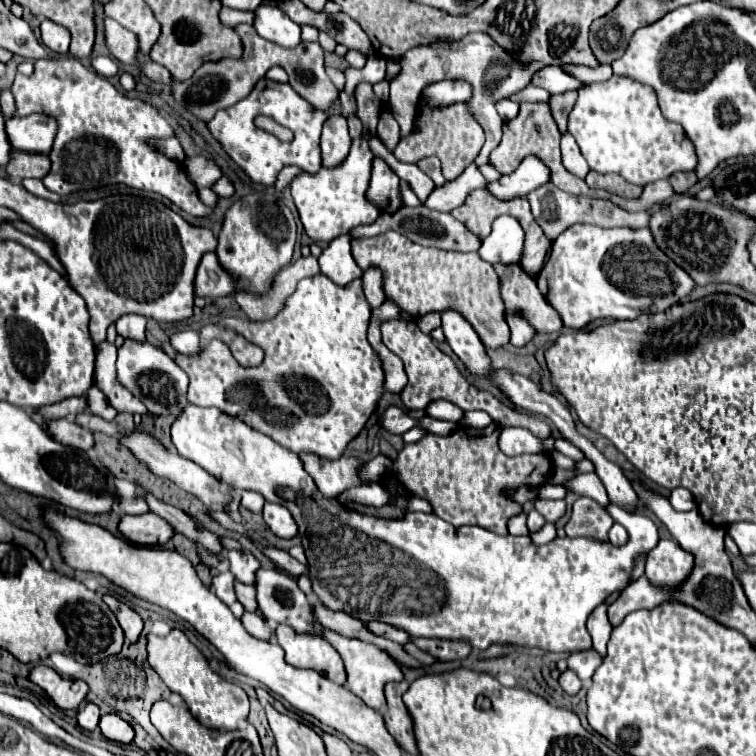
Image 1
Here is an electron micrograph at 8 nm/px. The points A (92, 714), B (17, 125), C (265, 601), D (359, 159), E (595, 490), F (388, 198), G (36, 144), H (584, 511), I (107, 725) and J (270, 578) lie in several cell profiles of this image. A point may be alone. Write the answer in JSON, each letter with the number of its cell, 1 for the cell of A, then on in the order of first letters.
{"A":1,"B":2,"C":3,"D":4,"E":5,"F":6,"G":2,"H":7,"I":8,"J":3}

